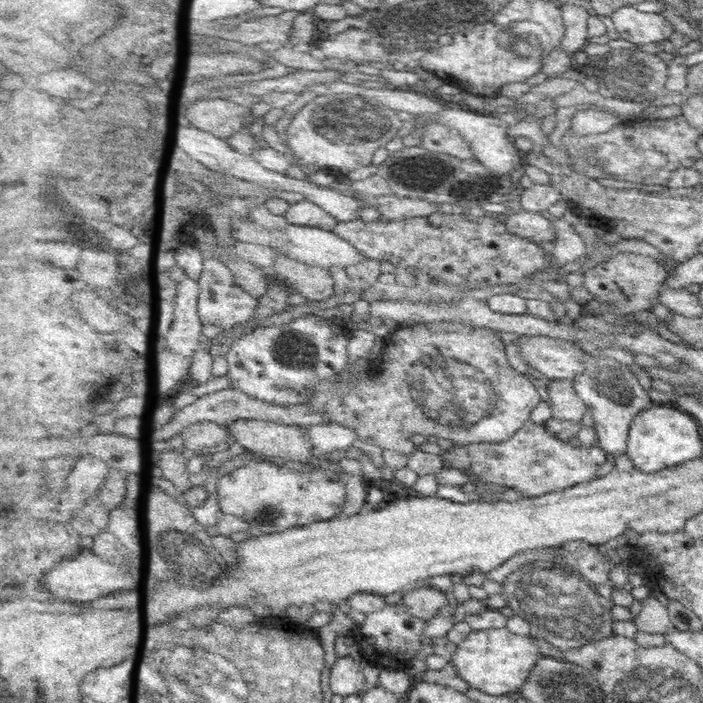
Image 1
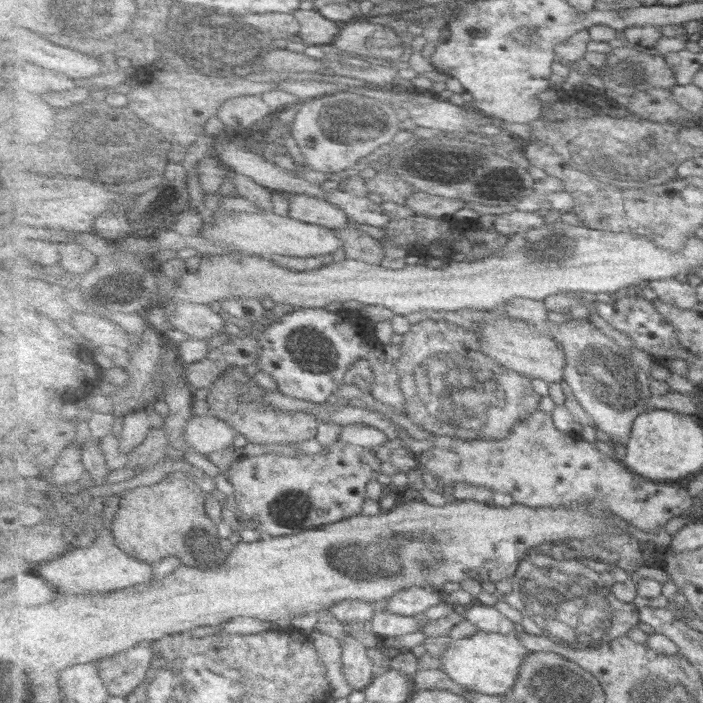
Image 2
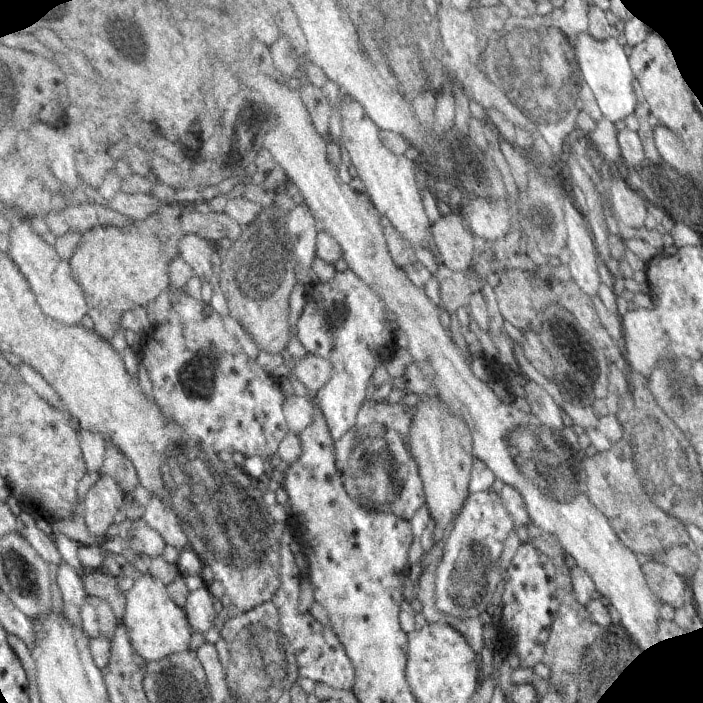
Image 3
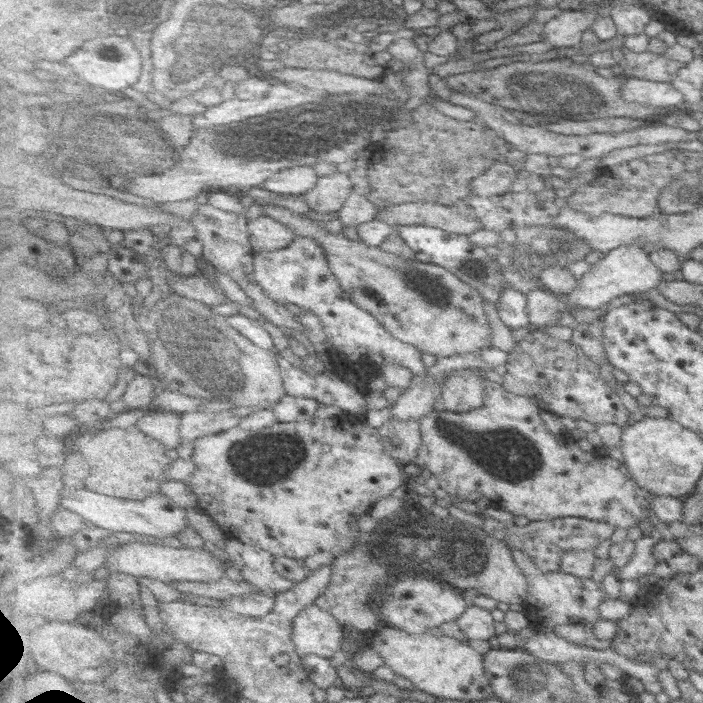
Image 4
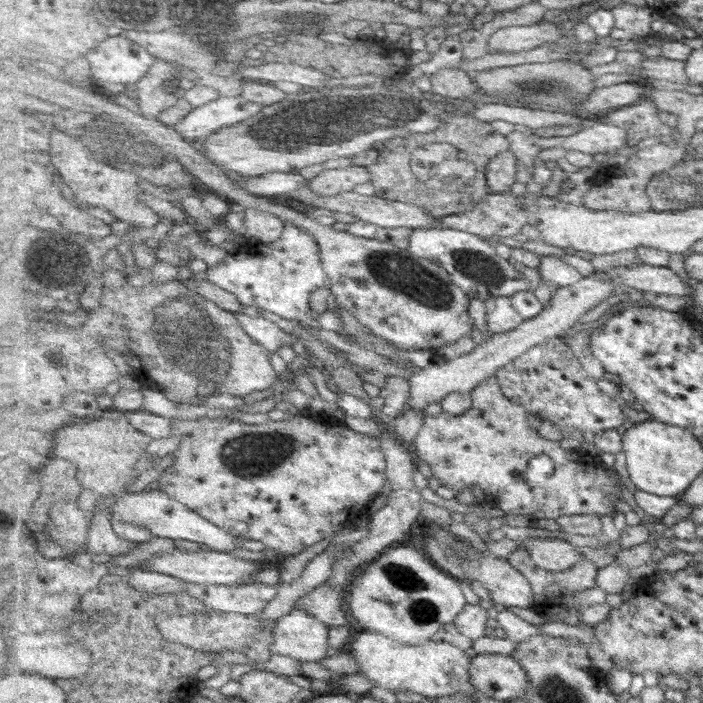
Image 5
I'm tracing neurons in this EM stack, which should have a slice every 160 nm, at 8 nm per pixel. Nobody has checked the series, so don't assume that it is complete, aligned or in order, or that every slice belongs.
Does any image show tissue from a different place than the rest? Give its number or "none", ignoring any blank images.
none

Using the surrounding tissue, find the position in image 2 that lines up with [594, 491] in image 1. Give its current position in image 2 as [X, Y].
[598, 491]

